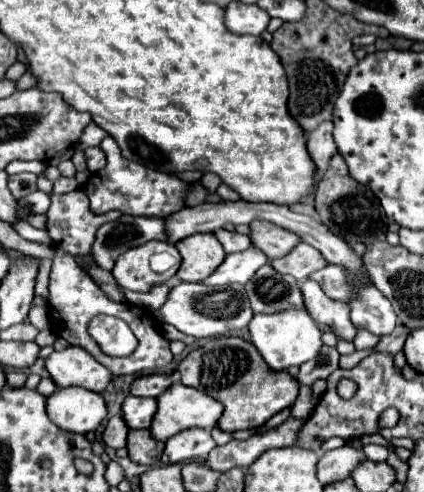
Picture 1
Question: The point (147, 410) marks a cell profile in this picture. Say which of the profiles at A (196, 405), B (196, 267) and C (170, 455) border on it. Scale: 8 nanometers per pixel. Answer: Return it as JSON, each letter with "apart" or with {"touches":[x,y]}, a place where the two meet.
{"A":{"touches":[154,413]},"B":"apart","C":"apart"}

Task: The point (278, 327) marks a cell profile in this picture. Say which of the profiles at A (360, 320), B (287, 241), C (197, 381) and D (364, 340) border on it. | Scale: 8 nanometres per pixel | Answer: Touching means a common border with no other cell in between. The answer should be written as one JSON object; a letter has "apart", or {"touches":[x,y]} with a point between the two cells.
{"A":"apart","B":"apart","C":{"touches":[263,357]},"D":"apart"}

